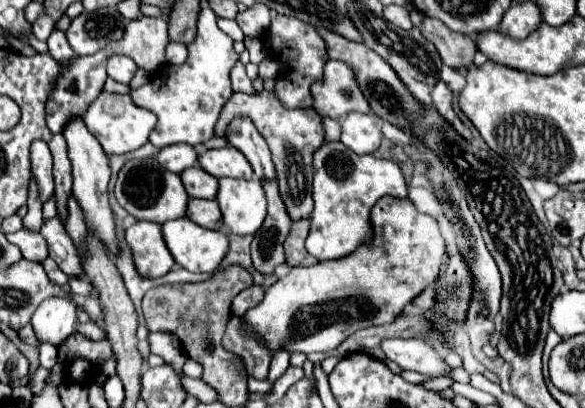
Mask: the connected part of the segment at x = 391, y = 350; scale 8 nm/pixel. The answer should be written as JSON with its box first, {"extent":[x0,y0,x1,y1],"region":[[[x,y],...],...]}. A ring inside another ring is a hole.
{"extent":[380,340,452,378],"region":[[[384,340],[380,344],[388,360],[396,362],[404,370],[420,372],[428,378],[452,378],[452,368],[444,362],[444,358],[422,340]]]}

